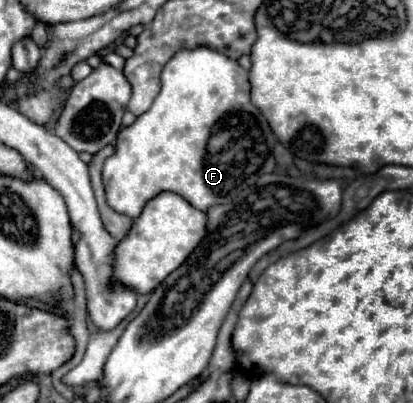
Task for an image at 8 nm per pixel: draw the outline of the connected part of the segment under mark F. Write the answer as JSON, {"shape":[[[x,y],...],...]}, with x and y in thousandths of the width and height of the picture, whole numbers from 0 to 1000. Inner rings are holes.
{"shape":[[[511,119],[433,124],[390,179],[390,228],[370,263],[288,328],[278,352],[283,372],[254,397],[249,462],[259,506],[288,531],[332,541],[366,491],[390,476],[424,476],[462,511],[496,526],[511,511],[559,501],[588,467],[617,457],[627,432],[661,427],[661,357],[666,333],[632,278],[608,258],[603,179],[569,149]],[[521,342],[525,362],[511,362],[511,347]]]}

